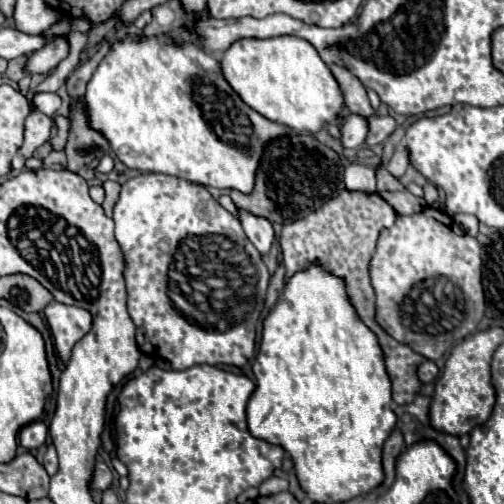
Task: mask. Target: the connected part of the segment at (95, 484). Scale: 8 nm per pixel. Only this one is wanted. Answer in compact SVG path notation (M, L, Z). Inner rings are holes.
M99 459L97 465L95 465L95 475L93 475L91 487L93 487L93 489L99 489L99 491L105 491L105 489L109 489L111 481L113 481L111 469L105 465L103 459Z

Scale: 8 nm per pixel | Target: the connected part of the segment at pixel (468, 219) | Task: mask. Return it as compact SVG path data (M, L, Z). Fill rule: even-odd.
M457 215L455 217L455 223L465 231L465 233L469 233L469 235L477 235L477 227L479 227L479 221L477 221L477 217L473 217L473 215Z

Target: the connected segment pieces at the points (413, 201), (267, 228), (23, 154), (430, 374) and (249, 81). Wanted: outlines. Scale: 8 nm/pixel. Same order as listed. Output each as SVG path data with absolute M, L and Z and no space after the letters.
M379 191L379 195L381 195L389 205L393 205L397 213L409 215L409 213L413 213L413 211L421 211L421 209L427 207L427 203L425 203L423 197L415 197L415 195L409 193L409 191L397 191L397 193Z
M239 211L239 217L241 217L241 225L243 225L249 241L257 247L257 251L261 255L267 255L271 251L273 241L275 241L275 233L273 233L271 223L267 219L249 215L247 211Z
M31 113L25 121L25 143L13 157L13 169L21 171L25 167L25 161L33 155L37 147L41 147L45 141L49 141L53 121L45 113Z
M425 361L425 363L419 367L419 371L417 371L419 381L421 381L423 385L433 383L433 381L435 381L435 377L437 377L437 373L439 373L439 369L437 369L437 365L435 365L433 361Z
M299 37L239 39L223 53L221 71L225 81L251 109L297 133L317 133L343 107L339 85L329 67L321 61L315 47Z

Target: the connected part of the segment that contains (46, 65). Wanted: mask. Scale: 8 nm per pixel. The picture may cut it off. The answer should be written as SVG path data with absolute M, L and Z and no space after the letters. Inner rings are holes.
M57 37L49 47L43 47L29 55L25 63L25 71L31 75L47 75L51 73L65 57L69 55L69 43L65 37Z

